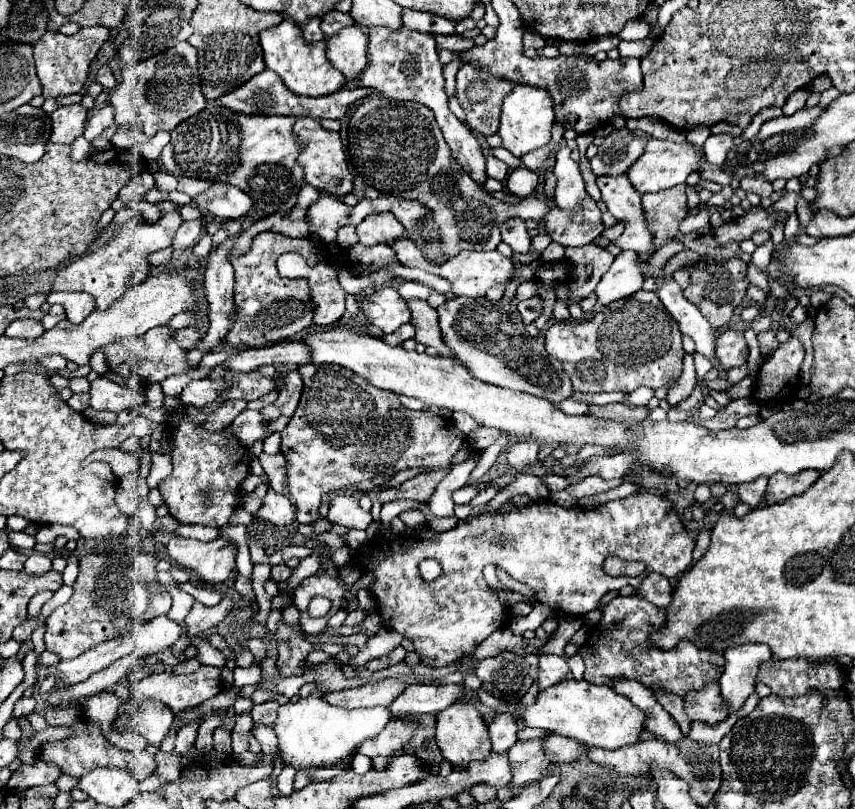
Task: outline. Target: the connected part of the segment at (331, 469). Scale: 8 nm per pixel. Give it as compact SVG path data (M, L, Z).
M304 364L298 368L298 372L302 374L304 380L304 390L302 390L302 400L292 416L292 420L288 422L288 426L282 430L282 454L286 458L286 468L288 468L288 492L290 492L290 500L296 506L296 520L300 524L312 524L320 518L318 508L320 508L320 498L326 492L336 492L336 490L344 490L352 484L364 482L364 480L374 480L376 476L384 476L384 474L396 474L400 470L406 468L430 468L430 470L438 470L438 468L446 468L452 464L452 456L456 454L456 450L460 450L462 442L466 440L466 436L454 426L452 422L444 421L442 416L436 416L432 412L414 412L408 410L400 404L398 394L392 394L390 390L376 390L374 386L368 386L366 382L360 382L360 378L356 378L356 374L352 374L352 370L340 370L340 366L316 366L316 364Z

